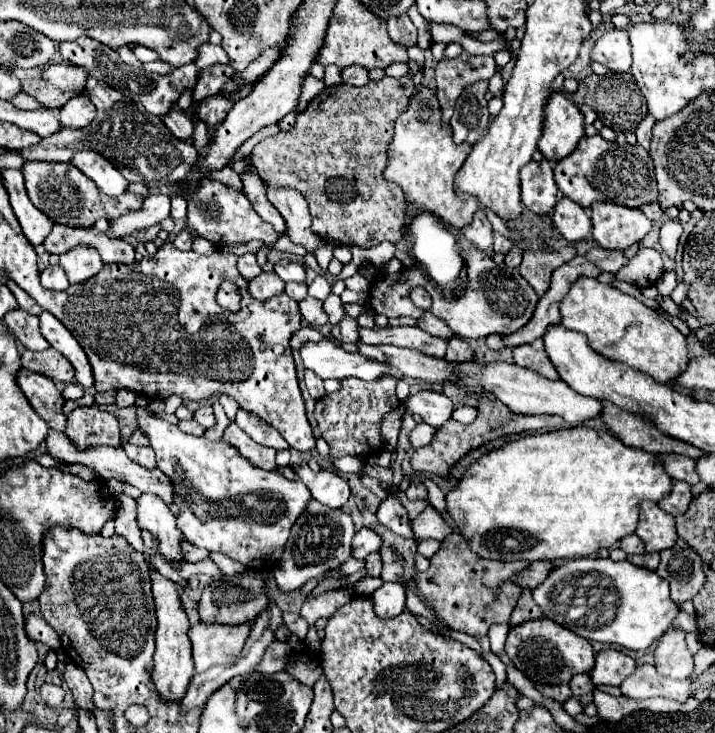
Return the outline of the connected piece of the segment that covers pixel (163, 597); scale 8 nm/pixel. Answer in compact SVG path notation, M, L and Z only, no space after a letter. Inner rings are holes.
M151 567L151 591L155 597L155 607L157 607L157 651L153 657L153 681L157 685L159 695L163 695L165 699L183 699L189 679L195 673L193 667L193 657L191 657L191 641L187 637L189 631L189 619L187 613L183 609L179 591L177 591L177 583L173 583L171 579L165 579L157 569Z

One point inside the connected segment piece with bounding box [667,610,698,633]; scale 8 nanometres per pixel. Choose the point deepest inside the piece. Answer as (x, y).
(687, 622)

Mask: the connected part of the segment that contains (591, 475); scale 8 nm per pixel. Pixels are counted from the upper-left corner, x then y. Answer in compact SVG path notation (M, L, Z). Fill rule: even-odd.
M581 425L581 427L567 427L567 429L559 429L559 431L549 431L549 433L539 433L539 435L529 435L529 437L517 439L517 441L509 441L503 449L497 449L497 451L491 451L489 455L483 455L477 463L473 463L467 469L461 483L447 495L447 507L449 507L451 519L457 523L457 529L469 541L471 549L485 559L495 559L495 561L573 559L573 557L595 555L599 549L611 547L613 543L617 543L625 535L631 535L637 527L637 521L639 521L639 503L643 503L645 499L659 503L665 495L669 495L671 481L673 479L669 479L669 475L663 471L663 463L657 459L657 455L627 447L627 445L623 445L621 439L617 439L615 435L609 435L607 431L599 431L599 429L591 429L591 427Z

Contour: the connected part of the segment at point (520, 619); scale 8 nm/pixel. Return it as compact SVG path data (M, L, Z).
M523 589L519 601L517 601L517 607L513 609L513 615L509 619L509 627L515 627L515 625L521 625L525 621L533 621L533 619L541 619L543 613L541 609L537 607L537 603L533 601L531 597L531 591L529 589Z

